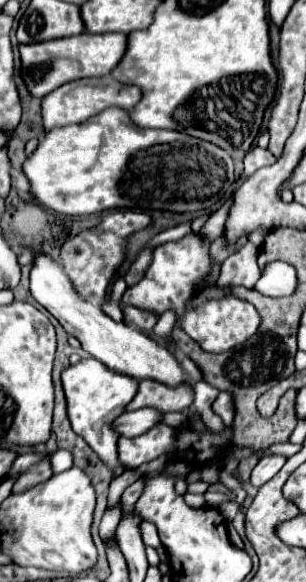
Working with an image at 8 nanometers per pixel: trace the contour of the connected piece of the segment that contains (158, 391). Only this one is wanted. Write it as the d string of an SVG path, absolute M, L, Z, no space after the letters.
M142 380L136 398L132 398L126 410L156 408L162 412L180 412L190 406L192 406L192 388L188 384L178 388L168 388L154 380Z

